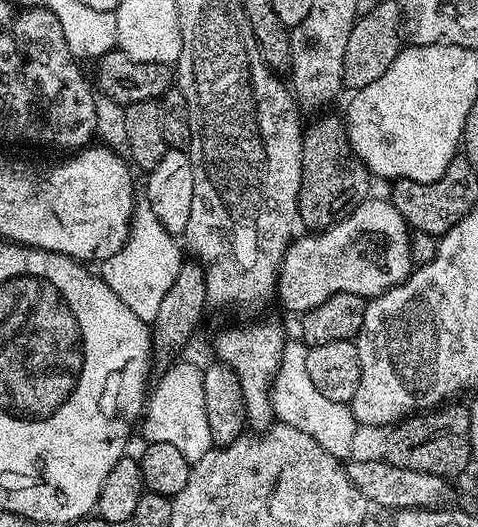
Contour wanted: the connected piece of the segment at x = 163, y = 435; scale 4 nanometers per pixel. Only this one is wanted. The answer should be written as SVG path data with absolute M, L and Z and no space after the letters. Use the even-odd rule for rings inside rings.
M186 361L175 363L161 374L162 378L149 390L148 400L140 418L142 433L149 443L168 443L184 454L191 463L201 459L214 445L212 431L208 427L208 415L204 411L204 379L202 369Z

